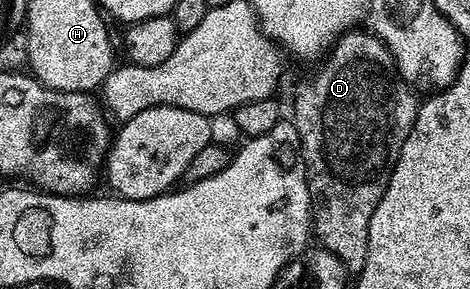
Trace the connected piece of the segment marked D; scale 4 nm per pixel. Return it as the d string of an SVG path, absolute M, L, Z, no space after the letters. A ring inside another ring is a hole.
M367 31L341 33L320 63L297 87L290 117L300 136L300 150L308 172L315 236L318 241L320 237L319 244L323 248L340 257L349 271L359 271L366 259L368 228L374 207L378 207L382 195L386 195L390 175L398 163L398 155L402 155L402 143L406 143L406 135L410 135L416 122L417 94L400 78L386 43Z

